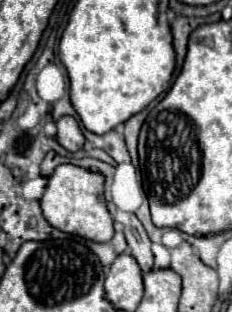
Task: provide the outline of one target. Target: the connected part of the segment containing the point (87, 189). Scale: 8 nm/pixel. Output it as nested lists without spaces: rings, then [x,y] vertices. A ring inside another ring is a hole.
[[[61,164],[49,176],[47,190],[41,198],[41,208],[47,222],[63,232],[77,234],[95,242],[109,242],[113,238],[113,218],[107,210],[105,194],[103,194],[105,176],[101,172],[91,172],[87,168],[79,168],[73,164]]]

